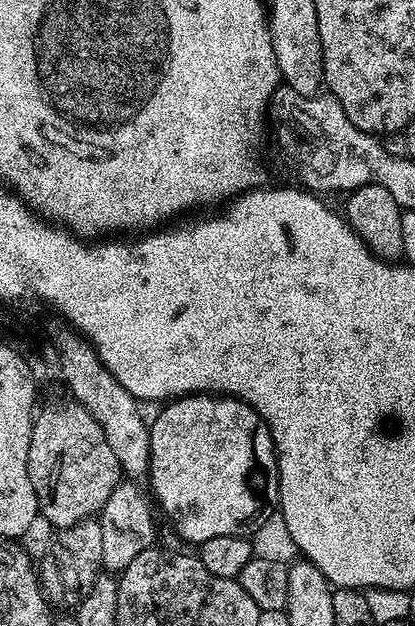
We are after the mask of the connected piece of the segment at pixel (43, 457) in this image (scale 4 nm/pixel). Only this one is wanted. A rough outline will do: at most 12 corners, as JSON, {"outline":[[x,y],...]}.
{"outline":[[80,402],[40,405],[27,471],[42,521],[98,515],[121,471]]}

